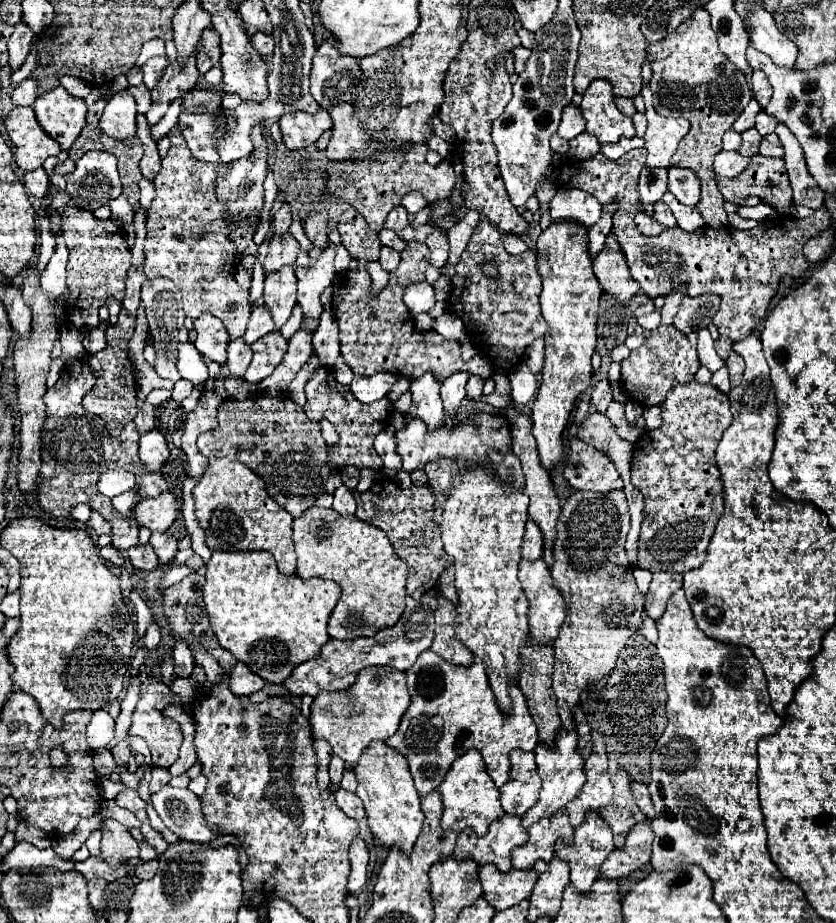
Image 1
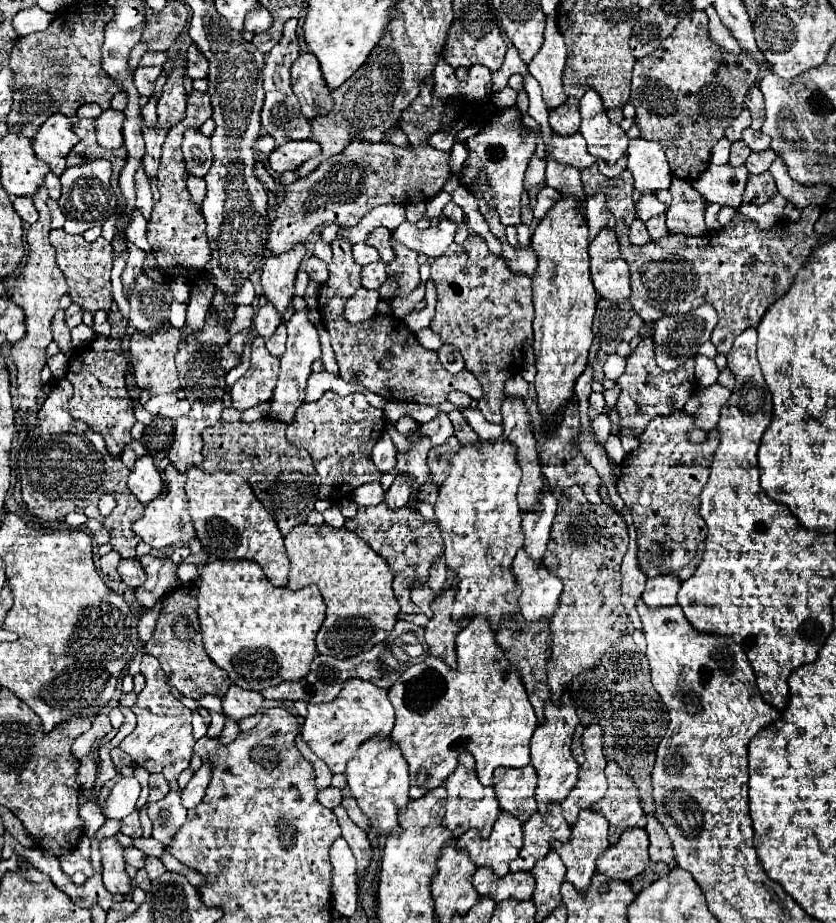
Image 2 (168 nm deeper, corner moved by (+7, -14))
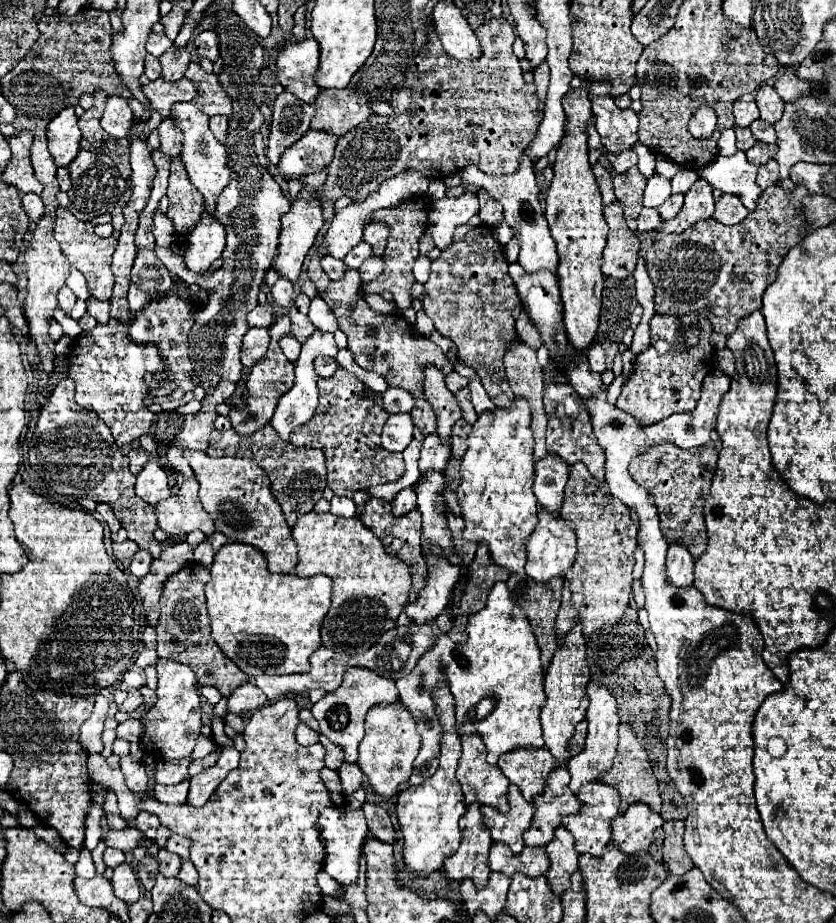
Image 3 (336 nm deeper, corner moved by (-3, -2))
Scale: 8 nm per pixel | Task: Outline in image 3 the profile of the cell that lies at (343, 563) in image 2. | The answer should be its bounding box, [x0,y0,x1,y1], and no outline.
[293,514,411,654]

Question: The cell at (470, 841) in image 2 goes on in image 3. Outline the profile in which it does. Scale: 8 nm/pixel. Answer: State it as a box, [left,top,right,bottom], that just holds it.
[483,784,535,854]

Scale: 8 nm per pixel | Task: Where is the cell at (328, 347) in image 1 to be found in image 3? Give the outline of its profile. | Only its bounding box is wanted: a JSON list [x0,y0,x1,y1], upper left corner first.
[315,356,337,378]

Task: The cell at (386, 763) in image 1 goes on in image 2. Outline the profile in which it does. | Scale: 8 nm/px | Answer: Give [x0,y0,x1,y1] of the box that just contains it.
[347,738,409,834]

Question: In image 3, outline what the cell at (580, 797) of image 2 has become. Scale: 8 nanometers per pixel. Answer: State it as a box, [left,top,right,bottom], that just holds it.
[567,682,619,794]

